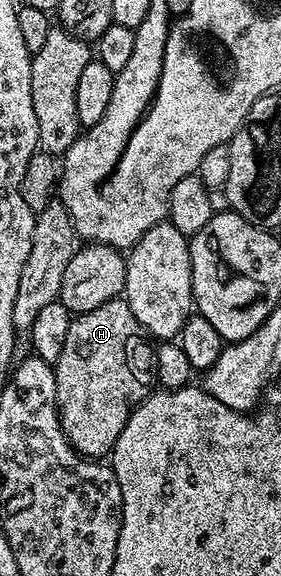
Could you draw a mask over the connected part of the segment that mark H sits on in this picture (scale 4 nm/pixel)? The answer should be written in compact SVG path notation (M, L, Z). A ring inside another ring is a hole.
M125 298L109 300L104 302L104 306L96 306L96 310L88 310L71 319L68 338L64 338L64 350L60 350L60 358L52 367L62 429L68 442L80 455L102 458L113 452L116 438L120 438L120 430L124 430L132 409L146 399L151 387L149 384L153 385L156 380L156 348L147 336L140 322L136 322L136 314L132 314Z

